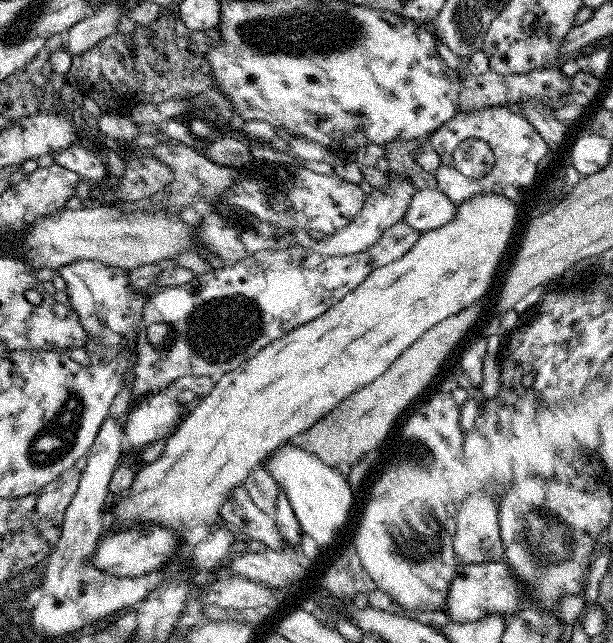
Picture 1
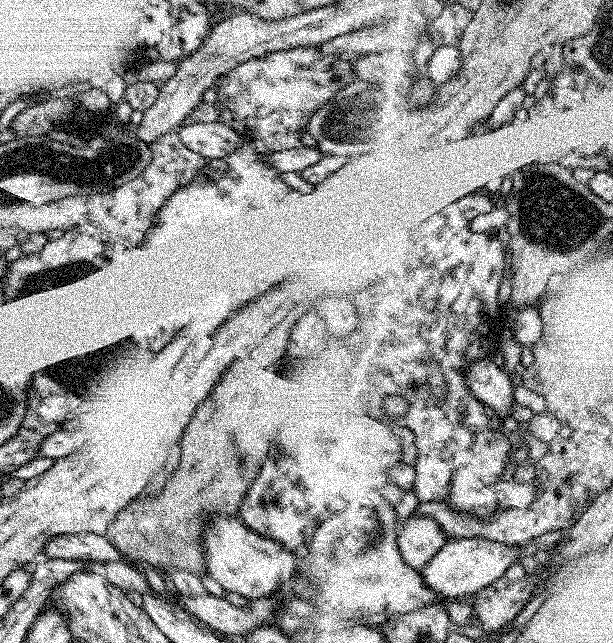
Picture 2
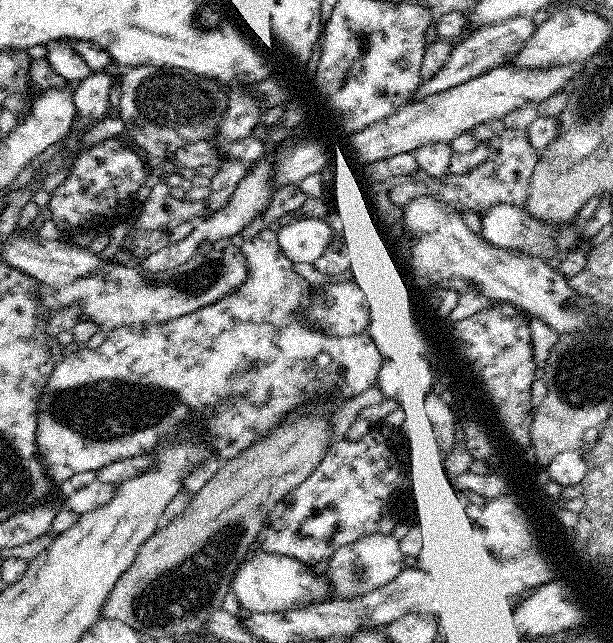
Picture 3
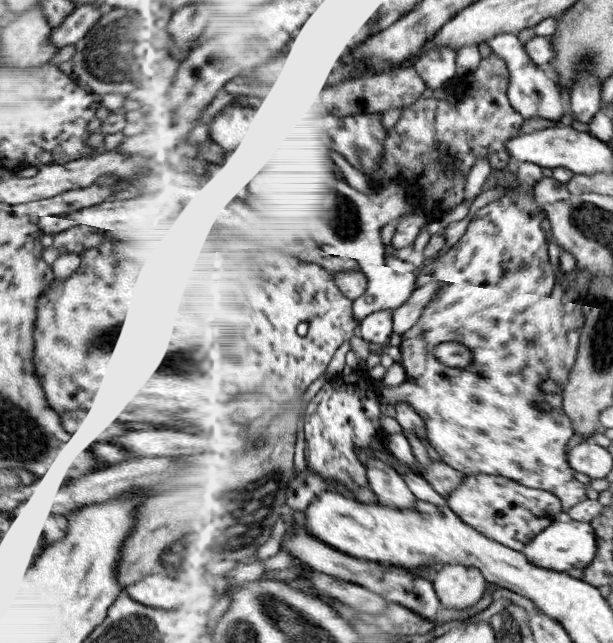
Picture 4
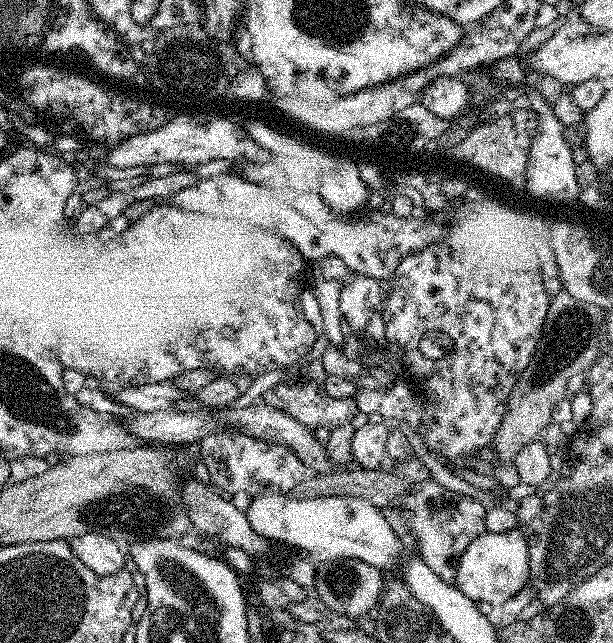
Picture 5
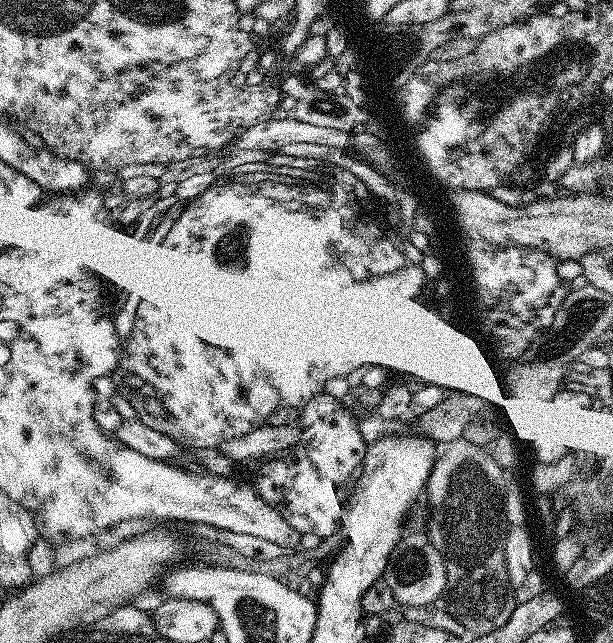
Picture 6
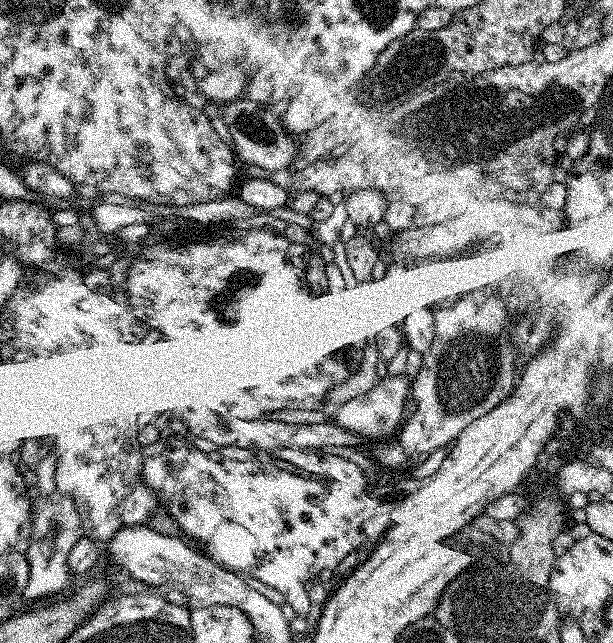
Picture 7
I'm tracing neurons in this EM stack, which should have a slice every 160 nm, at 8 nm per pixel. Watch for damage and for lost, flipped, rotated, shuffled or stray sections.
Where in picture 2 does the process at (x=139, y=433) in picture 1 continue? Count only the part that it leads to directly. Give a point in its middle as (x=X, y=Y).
(x=64, y=443)

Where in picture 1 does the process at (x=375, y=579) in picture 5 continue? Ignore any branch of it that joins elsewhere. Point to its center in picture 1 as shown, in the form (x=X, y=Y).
(x=476, y=534)

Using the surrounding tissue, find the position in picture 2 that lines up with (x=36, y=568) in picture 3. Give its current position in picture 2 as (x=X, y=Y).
(x=26, y=490)

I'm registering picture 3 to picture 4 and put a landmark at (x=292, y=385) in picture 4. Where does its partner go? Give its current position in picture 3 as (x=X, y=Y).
(x=265, y=446)

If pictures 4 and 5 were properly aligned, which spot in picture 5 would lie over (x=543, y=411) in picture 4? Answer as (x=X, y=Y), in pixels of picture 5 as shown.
(x=497, y=389)

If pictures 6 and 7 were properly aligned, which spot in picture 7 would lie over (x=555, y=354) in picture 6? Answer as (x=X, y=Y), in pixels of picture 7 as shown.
(x=576, y=446)

